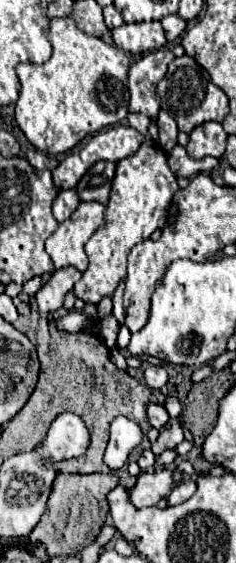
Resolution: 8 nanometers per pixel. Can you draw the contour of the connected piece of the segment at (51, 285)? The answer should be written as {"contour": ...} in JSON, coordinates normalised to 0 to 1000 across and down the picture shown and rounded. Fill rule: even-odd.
{"contour":[[[254,476],[127,529],[127,536],[144,536],[169,554],[220,558],[246,547],[263,547],[263,536],[271,536],[280,519],[297,519],[339,494],[347,494],[347,483],[331,483],[322,476]]]}

